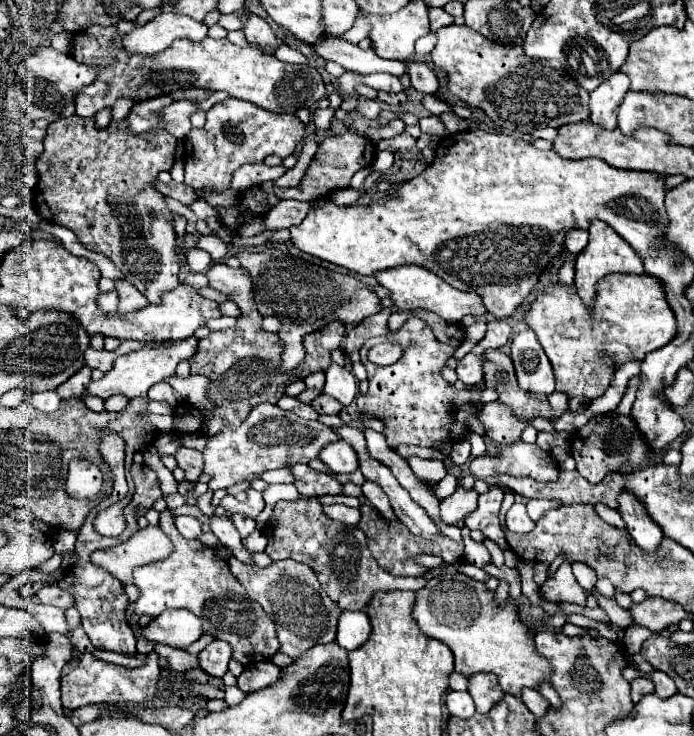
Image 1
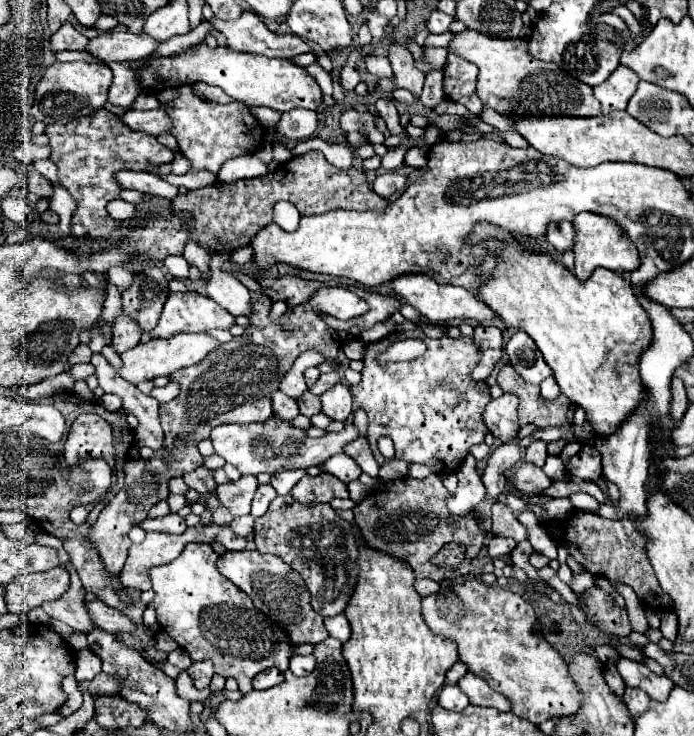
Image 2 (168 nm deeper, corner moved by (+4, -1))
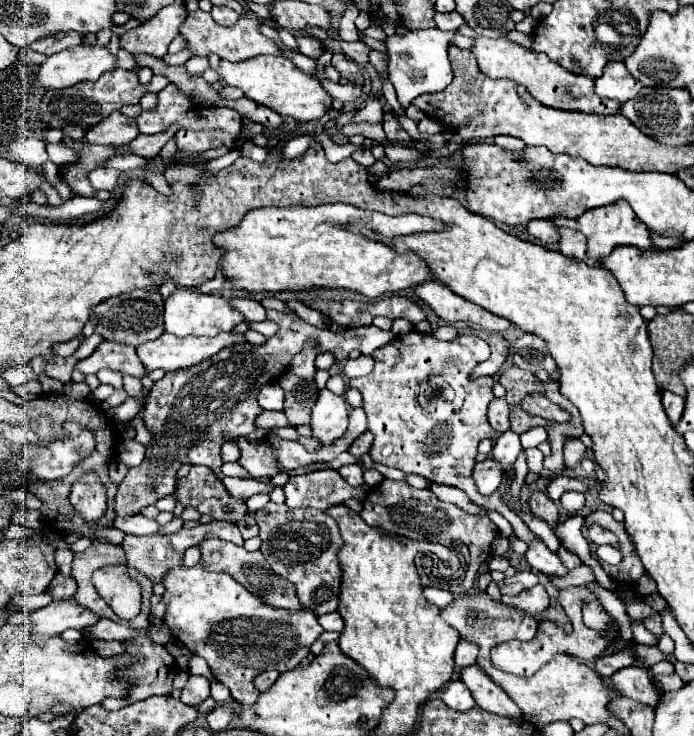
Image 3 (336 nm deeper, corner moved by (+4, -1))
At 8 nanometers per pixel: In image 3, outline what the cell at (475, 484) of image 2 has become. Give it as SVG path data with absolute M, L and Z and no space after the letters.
M486 458L484 462L478 462L474 466L474 482L478 486L478 490L488 496L492 494L494 490L498 490L500 482L502 482L502 476L504 476L504 470L502 470L502 464L494 458Z

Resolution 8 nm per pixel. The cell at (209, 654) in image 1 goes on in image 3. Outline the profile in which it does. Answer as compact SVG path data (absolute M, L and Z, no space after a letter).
M190 676L188 684L182 690L180 700L192 708L198 708L210 696L210 680L204 676Z

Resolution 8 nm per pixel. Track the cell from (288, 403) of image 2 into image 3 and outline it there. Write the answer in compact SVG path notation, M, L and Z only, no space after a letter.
M270 382L270 384L260 388L258 404L264 410L282 410L282 406L284 406L284 390L278 386L278 382Z

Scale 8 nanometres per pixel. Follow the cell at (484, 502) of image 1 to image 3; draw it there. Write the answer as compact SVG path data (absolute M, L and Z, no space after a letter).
M512 430L504 432L498 436L498 440L494 442L494 448L492 448L492 458L502 462L502 466L512 466L518 458L518 454L522 452L522 446L520 446L520 436Z

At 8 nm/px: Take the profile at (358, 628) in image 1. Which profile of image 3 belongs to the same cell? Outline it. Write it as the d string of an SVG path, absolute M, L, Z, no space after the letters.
M330 612L330 614L324 614L318 618L320 626L324 630L332 630L332 632L342 632L344 628L344 622L342 622L342 616L338 612Z

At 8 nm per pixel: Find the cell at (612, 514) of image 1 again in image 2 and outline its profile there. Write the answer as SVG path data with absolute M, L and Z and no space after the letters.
M584 492L572 494L570 500L572 500L572 504L574 504L576 508L580 508L580 510L590 510L590 512L594 512L594 510L600 508L600 504L598 504L590 494L584 494Z

